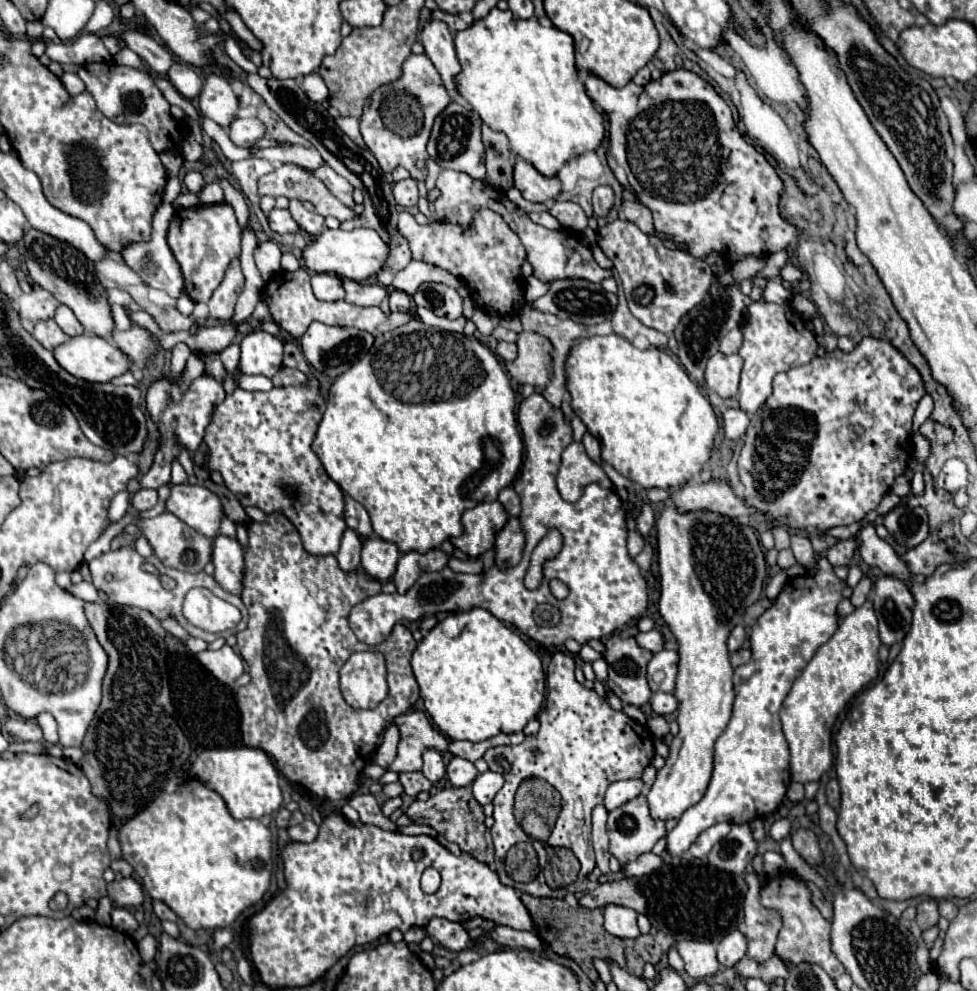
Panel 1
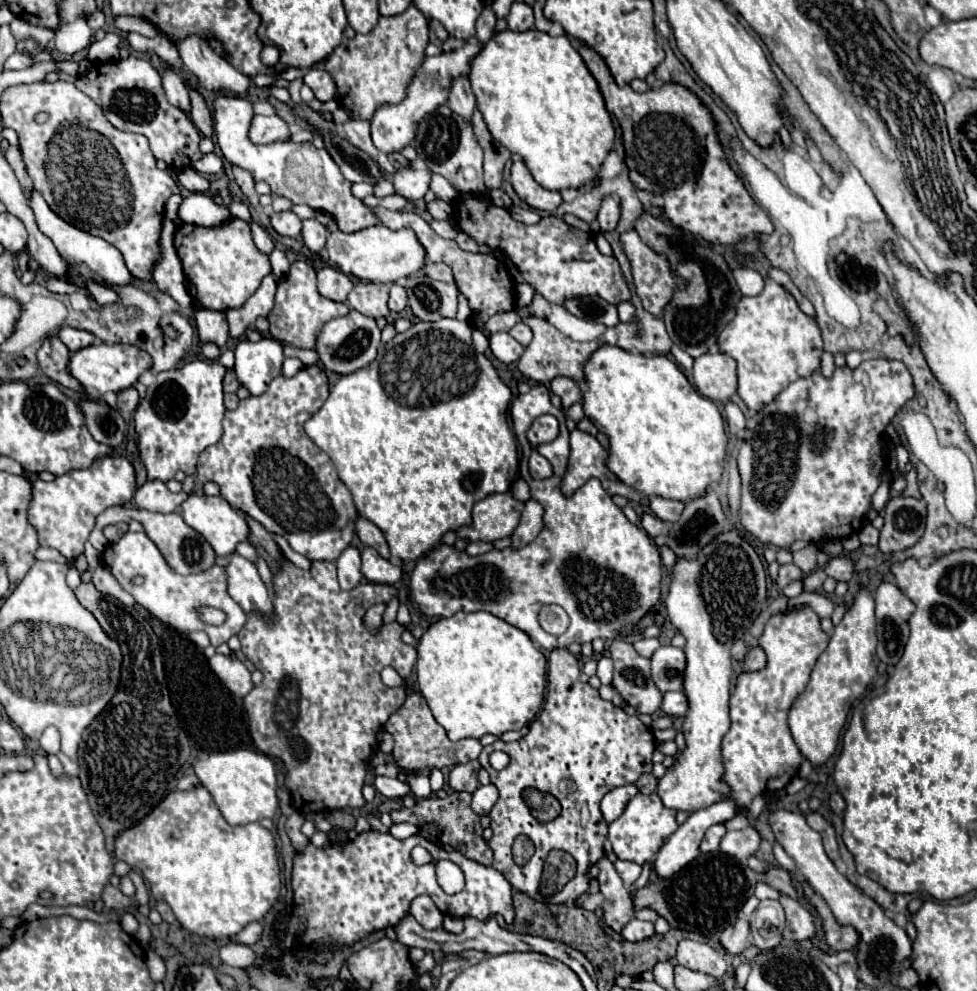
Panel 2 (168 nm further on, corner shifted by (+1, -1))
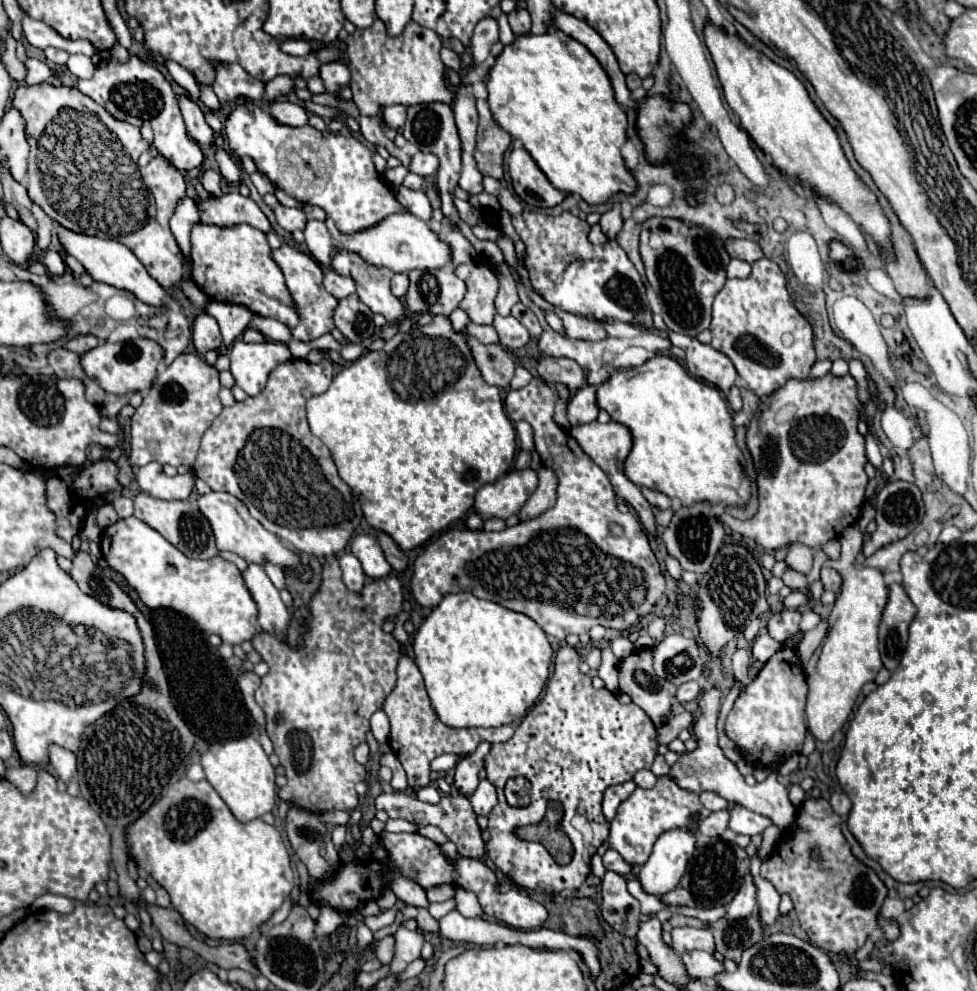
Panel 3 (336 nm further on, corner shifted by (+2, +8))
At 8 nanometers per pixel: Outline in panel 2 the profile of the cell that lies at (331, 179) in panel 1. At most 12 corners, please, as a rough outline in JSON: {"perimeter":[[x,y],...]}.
{"perimeter":[[214,101],[224,157],[344,233],[378,225],[326,149],[256,145],[252,103]]}

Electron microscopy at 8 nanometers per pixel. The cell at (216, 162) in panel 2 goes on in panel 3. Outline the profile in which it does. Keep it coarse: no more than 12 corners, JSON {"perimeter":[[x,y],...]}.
{"perimeter":[[223,149],[215,154],[221,175],[241,181],[241,169]]}

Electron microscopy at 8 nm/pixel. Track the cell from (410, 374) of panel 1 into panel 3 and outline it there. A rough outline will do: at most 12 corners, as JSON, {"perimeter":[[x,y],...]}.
{"perimeter":[[449,316],[307,400],[365,520],[441,534],[515,460]]}

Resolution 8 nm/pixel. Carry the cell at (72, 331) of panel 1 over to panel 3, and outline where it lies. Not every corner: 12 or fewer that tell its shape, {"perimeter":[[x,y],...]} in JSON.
{"perimeter":[[79,334],[65,344],[75,354],[85,354],[99,344],[91,334]]}

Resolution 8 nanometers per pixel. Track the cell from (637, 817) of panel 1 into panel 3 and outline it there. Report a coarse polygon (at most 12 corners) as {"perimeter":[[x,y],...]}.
{"perimeter":[[659,776],[611,820],[609,846],[645,864],[655,840],[697,828],[699,796]]}

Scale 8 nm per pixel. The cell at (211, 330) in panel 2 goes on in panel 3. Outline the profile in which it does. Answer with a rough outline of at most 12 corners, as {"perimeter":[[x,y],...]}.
{"perimeter":[[207,312],[193,322],[193,344],[207,352],[223,344],[219,324]]}

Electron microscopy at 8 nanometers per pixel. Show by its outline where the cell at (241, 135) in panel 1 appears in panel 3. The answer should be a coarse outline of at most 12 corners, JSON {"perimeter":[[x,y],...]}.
{"perimeter":[[271,102],[269,114],[283,126],[305,126],[307,110]]}

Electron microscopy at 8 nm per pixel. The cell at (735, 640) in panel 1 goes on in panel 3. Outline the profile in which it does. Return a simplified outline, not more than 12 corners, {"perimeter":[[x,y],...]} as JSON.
{"perimeter":[[737,648],[733,654],[735,678],[749,684],[753,678],[747,676],[751,664],[749,652]]}

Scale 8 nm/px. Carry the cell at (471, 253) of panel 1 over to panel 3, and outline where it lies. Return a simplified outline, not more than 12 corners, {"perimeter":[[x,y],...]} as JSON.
{"perimeter":[[489,262],[459,264],[467,284],[459,306],[473,324],[489,326],[499,280]]}

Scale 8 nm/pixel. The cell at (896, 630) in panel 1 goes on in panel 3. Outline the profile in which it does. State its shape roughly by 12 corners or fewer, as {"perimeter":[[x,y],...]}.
{"perimeter":[[901,584],[889,586],[879,624],[881,660],[893,672],[917,608]]}

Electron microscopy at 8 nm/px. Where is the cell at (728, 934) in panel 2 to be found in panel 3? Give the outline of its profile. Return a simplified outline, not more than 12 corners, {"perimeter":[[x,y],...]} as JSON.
{"perimeter":[[745,878],[729,904],[731,920],[747,918],[755,912],[755,886]]}

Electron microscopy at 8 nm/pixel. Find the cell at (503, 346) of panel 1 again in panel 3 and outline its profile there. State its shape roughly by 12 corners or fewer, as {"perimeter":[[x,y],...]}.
{"perimeter":[[495,316],[499,344],[519,350],[529,342],[527,328],[513,316]]}

